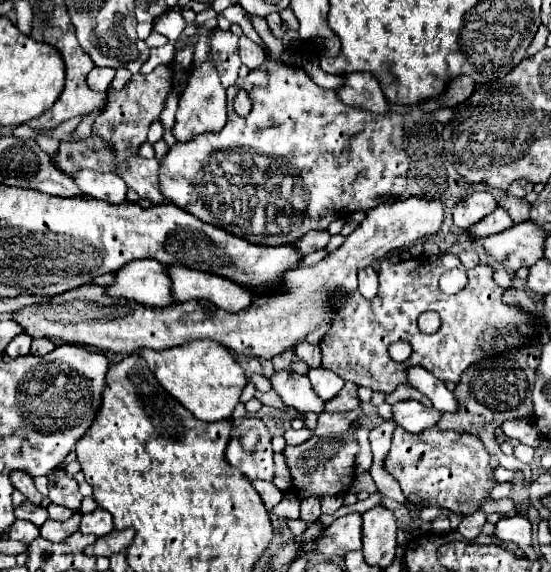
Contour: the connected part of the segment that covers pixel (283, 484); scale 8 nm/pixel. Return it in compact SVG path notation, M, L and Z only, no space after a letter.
M275 453L275 479L273 479L273 483L279 487L279 489L283 489L283 491L289 491L291 489L291 477L289 477L289 471L285 471L283 469L283 457L279 455L279 453Z

